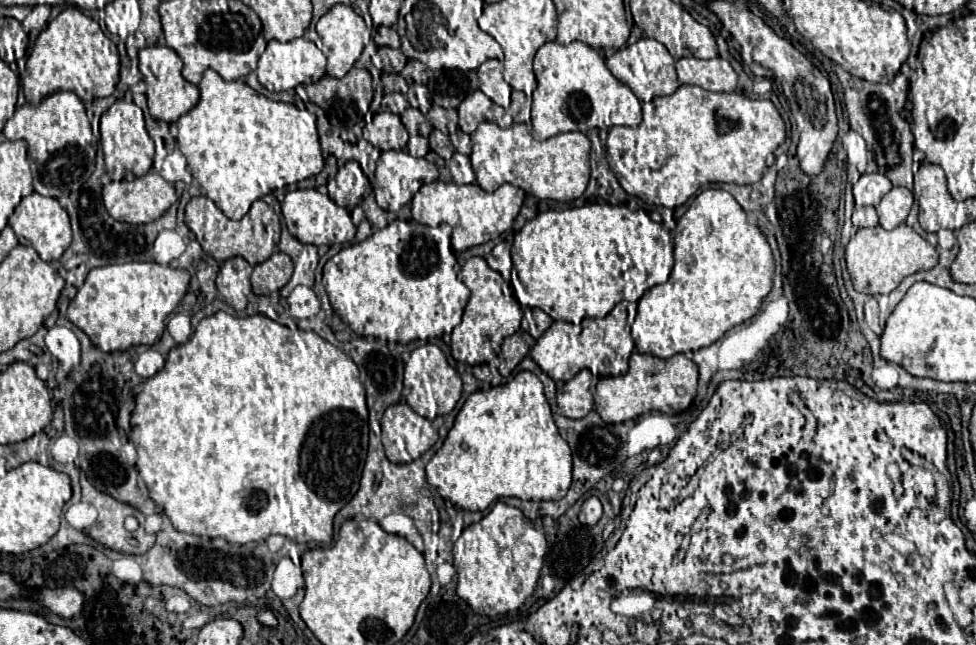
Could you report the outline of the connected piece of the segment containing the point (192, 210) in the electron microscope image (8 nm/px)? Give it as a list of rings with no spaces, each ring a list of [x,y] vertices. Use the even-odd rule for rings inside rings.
[[[196,196],[186,204],[186,226],[196,234],[202,250],[218,262],[242,256],[252,266],[262,264],[274,254],[274,248],[280,240],[280,218],[276,216],[276,212],[270,210],[270,206],[260,200],[252,204],[250,212],[242,220],[234,222],[226,218],[224,212],[210,198]]]

